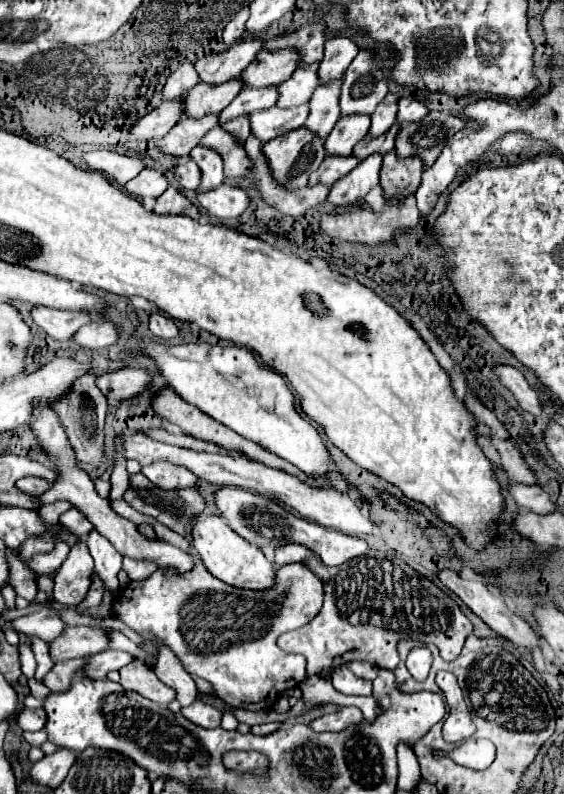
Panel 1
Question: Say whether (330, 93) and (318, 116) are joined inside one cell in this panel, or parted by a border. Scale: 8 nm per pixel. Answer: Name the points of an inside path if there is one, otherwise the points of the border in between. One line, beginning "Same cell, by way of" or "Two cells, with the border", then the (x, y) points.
Same cell, by way of (320, 105)

